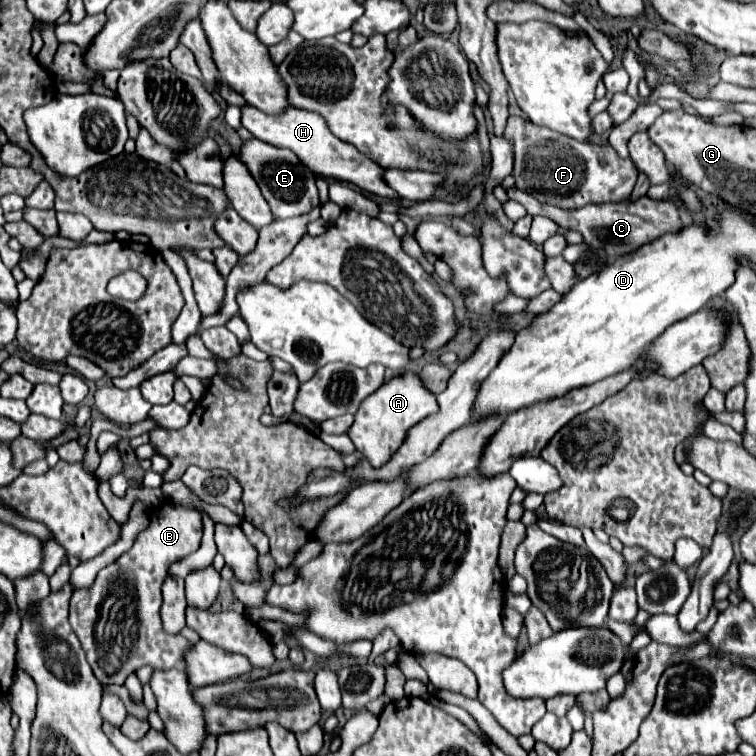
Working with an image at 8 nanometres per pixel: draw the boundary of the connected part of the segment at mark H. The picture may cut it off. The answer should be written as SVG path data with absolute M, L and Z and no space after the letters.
M245 104L241 108L241 122L243 126L259 140L279 146L279 148L287 148L293 154L297 154L297 158L301 162L305 162L315 174L323 174L329 180L341 180L341 182L351 182L355 186L359 186L361 190L367 190L371 194L377 196L397 196L381 178L383 170L381 166L375 166L375 162L371 162L369 158L363 158L363 154L359 154L359 150L355 150L355 146L347 144L347 142L339 142L331 130L327 128L325 120L315 114L315 112L307 112L307 110L297 110L287 106L289 110L283 110L283 114L263 114L261 110L255 110L251 104Z

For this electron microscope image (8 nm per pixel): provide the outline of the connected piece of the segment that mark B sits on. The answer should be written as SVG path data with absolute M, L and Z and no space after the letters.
M163 502L159 508L153 508L149 512L149 526L137 536L135 544L125 554L121 554L113 564L99 570L91 588L77 588L73 592L69 606L69 624L77 634L83 650L87 652L87 662L91 664L101 684L123 684L125 678L137 672L137 668L141 666L163 670L183 666L183 654L191 644L183 636L173 636L163 630L159 618L161 586L167 578L169 566L185 558L187 554L195 552L201 546L201 536L203 536L201 514L195 508L175 502Z

